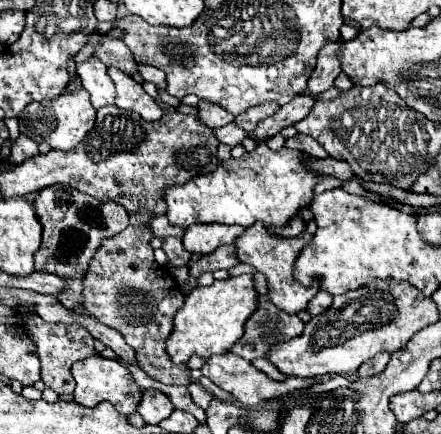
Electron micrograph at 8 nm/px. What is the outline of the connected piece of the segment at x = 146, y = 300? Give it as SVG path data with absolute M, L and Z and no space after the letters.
M130 214L124 232L106 238L96 250L84 276L84 308L102 324L118 330L126 344L136 352L136 364L152 378L170 386L186 386L192 382L190 368L174 366L164 350L168 334L172 334L172 318L184 304L184 294L174 278L156 264L150 240L154 238L148 222L154 214Z

